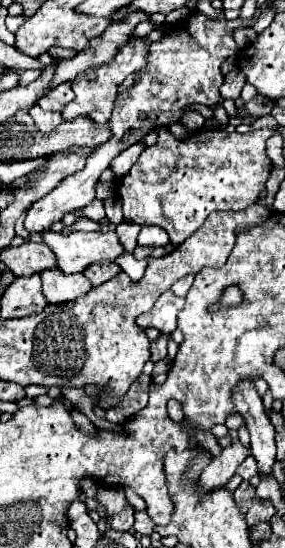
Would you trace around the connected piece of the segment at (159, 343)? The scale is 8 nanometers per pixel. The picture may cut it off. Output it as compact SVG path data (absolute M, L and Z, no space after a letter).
M159 334L159 338L151 342L151 360L153 362L157 362L157 360L167 356L167 342L169 342L169 338L171 338L169 334Z

